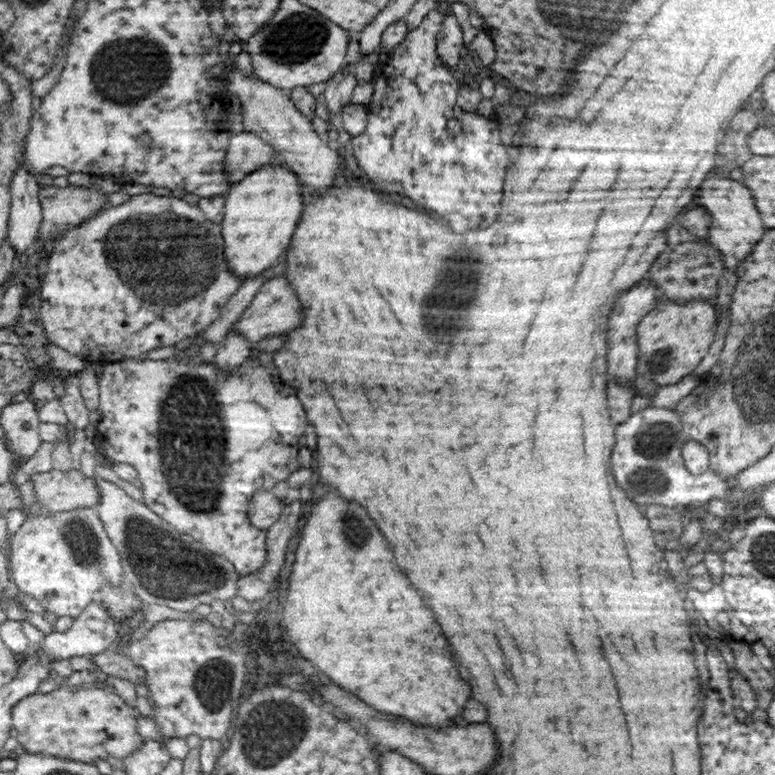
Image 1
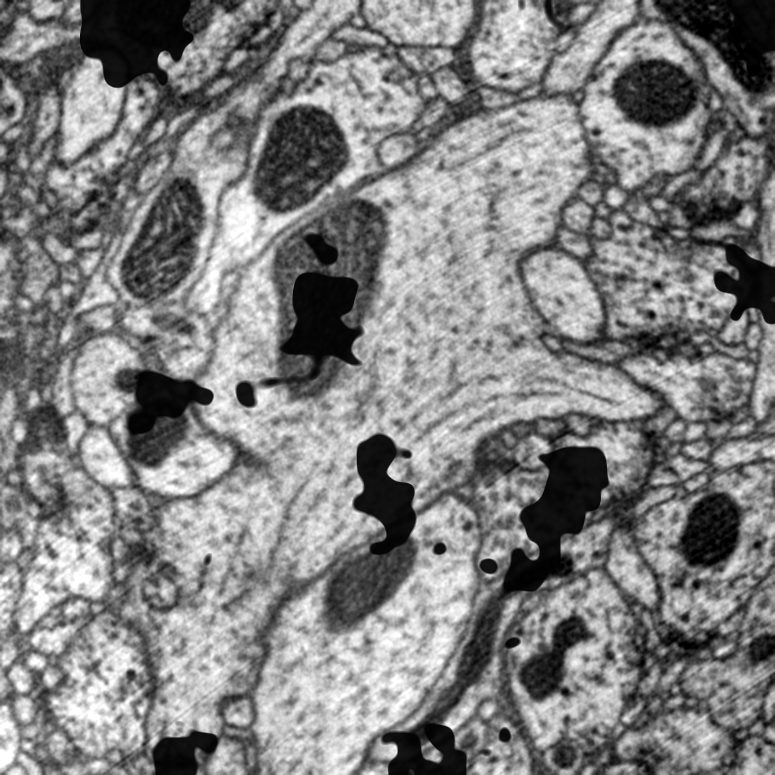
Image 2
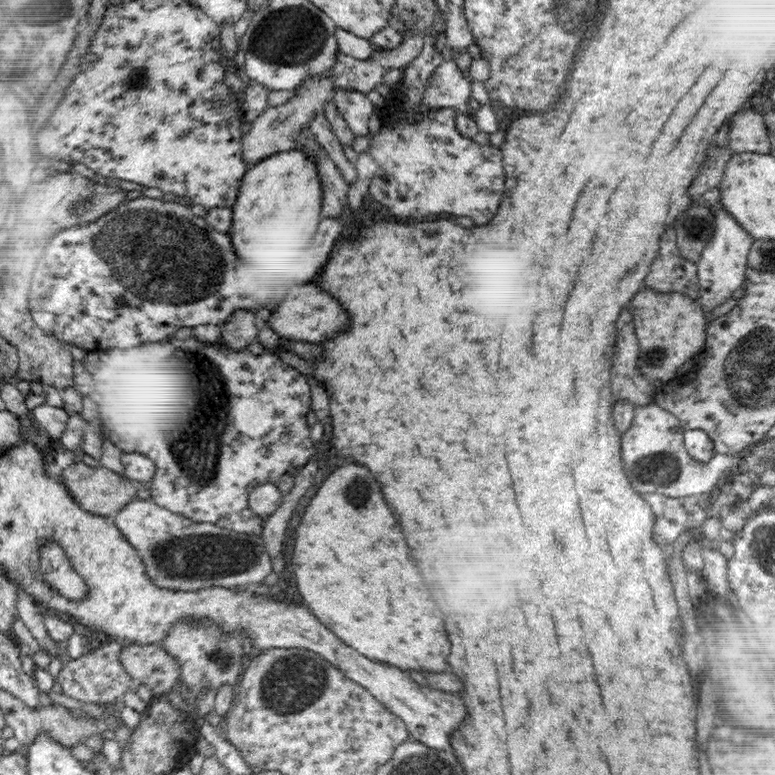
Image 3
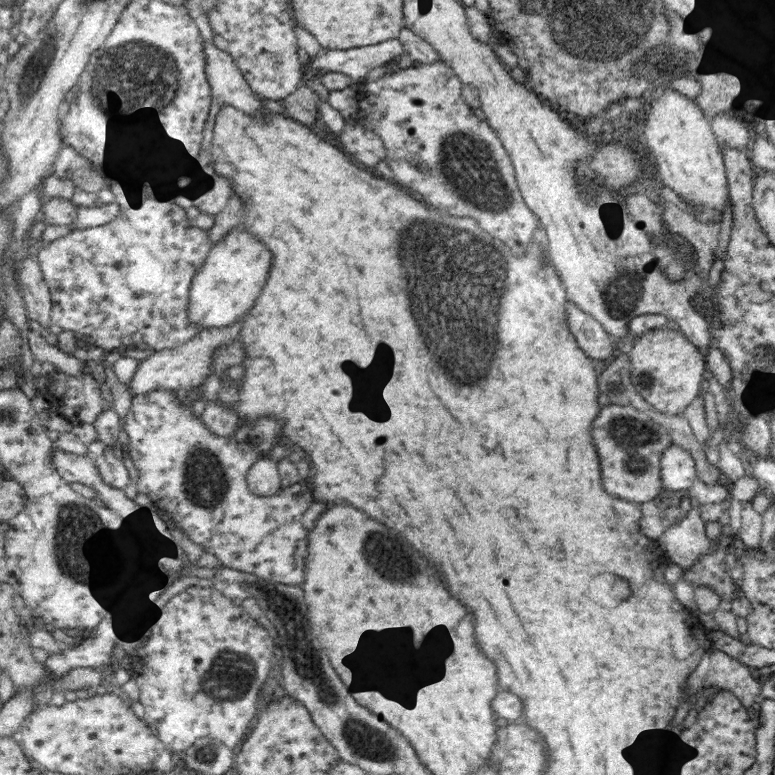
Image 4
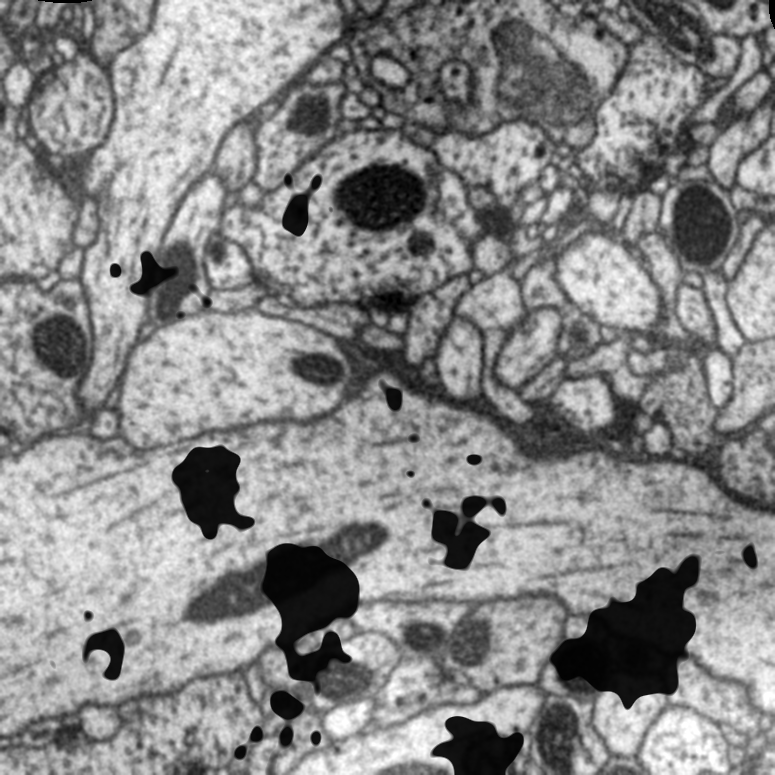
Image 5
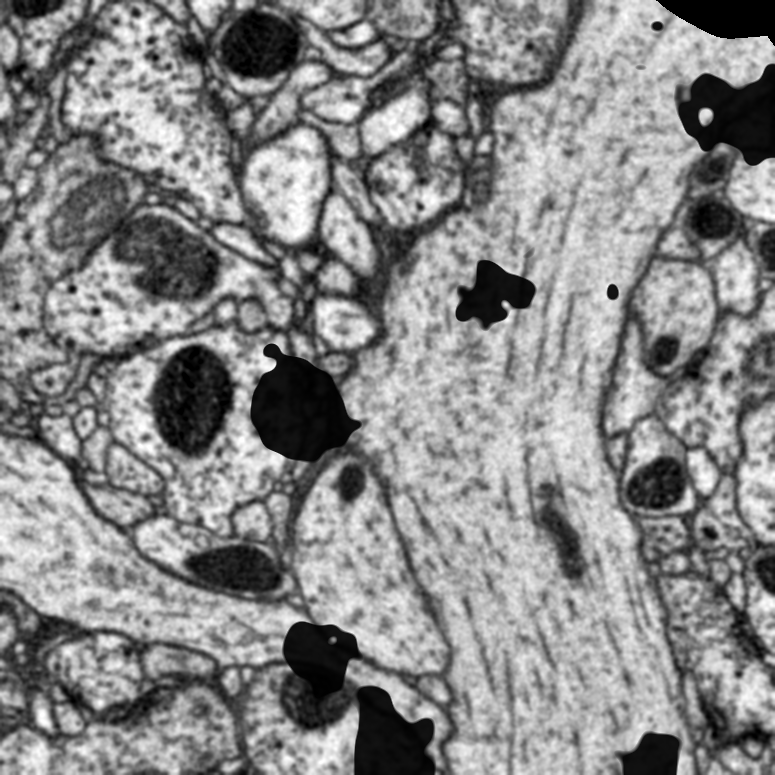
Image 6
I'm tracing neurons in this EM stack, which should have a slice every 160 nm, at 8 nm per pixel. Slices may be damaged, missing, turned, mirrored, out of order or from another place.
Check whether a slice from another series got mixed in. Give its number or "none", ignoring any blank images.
none

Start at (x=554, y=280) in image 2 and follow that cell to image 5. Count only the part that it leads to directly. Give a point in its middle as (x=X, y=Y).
(x=600, y=276)

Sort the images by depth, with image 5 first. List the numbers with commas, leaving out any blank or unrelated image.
5, 6, 3, 1, 4, 2

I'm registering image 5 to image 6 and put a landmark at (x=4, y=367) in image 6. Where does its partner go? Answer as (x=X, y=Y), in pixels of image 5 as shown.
(x=392, y=19)

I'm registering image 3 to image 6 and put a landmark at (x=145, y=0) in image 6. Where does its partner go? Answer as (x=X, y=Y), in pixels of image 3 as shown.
(x=154, y=5)

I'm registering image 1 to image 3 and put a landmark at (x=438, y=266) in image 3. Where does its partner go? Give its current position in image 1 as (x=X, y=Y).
(x=425, y=273)

